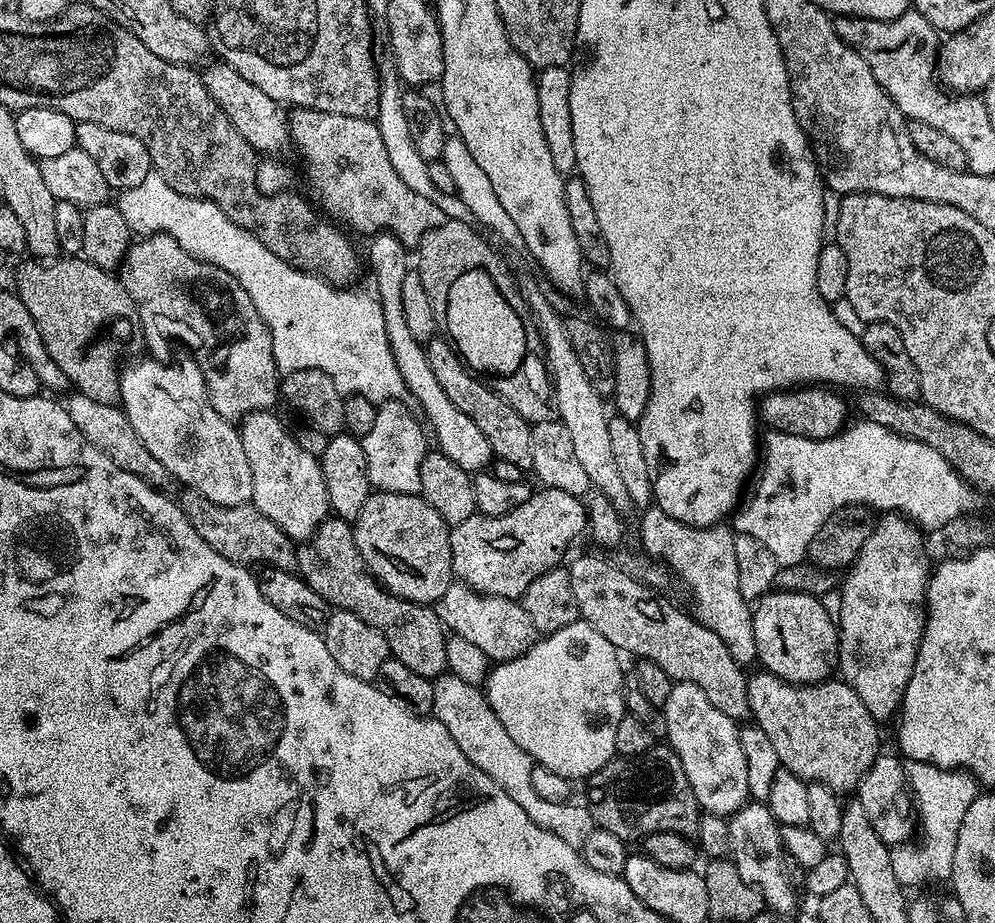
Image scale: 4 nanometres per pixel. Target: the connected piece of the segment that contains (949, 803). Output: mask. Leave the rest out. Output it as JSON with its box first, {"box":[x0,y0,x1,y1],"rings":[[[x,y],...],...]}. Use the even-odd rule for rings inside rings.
{"box":[890,760,978,890],"rings":[[[908,760],[904,773],[908,779],[914,816],[918,821],[918,839],[892,848],[890,862],[894,866],[894,878],[898,878],[901,888],[905,890],[916,888],[927,880],[951,881],[958,830],[962,826],[962,818],[966,818],[966,810],[970,810],[970,802],[977,798],[978,782],[963,770],[939,768],[917,760]]]}

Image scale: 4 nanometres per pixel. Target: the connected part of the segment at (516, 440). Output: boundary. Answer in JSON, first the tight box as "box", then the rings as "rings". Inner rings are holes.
{"box":[426,338,532,470],"rings":[[[433,338],[427,341],[426,351],[430,370],[434,370],[434,378],[438,378],[438,386],[446,390],[446,398],[486,434],[486,442],[490,442],[492,454],[495,459],[505,459],[507,462],[514,462],[514,465],[521,470],[528,470],[532,467],[530,458],[530,434],[532,424],[522,418],[500,395],[487,384],[483,379],[477,378],[464,366],[463,360],[456,354],[456,349],[444,338]]]}

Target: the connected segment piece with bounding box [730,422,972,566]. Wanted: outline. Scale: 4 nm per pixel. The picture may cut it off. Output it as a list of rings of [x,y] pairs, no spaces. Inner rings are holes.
[[[859,423],[845,427],[843,432],[825,440],[769,431],[768,441],[762,444],[762,463],[755,477],[756,493],[735,509],[730,520],[731,527],[739,535],[762,542],[762,546],[774,554],[777,565],[794,566],[805,563],[814,534],[818,534],[822,522],[826,522],[826,518],[830,518],[830,514],[839,508],[871,506],[873,509],[895,510],[928,534],[939,533],[951,520],[965,515],[965,509],[972,504],[969,485],[938,449],[926,442],[901,436],[886,426]]]

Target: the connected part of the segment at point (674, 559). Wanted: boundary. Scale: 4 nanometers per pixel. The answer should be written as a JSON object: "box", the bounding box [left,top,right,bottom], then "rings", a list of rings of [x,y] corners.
{"box":[640,506,756,666],"rings":[[[655,506],[649,507],[640,520],[640,544],[652,556],[661,556],[668,563],[667,571],[677,576],[688,587],[696,603],[695,619],[706,625],[730,650],[741,666],[755,665],[756,643],[752,625],[753,609],[738,590],[738,558],[734,554],[736,536],[727,523],[711,528],[695,528],[670,518]]]}

